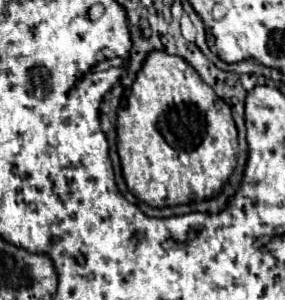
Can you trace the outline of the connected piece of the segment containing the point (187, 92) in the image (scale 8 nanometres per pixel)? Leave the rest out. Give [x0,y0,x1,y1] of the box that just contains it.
[116,51,238,207]

